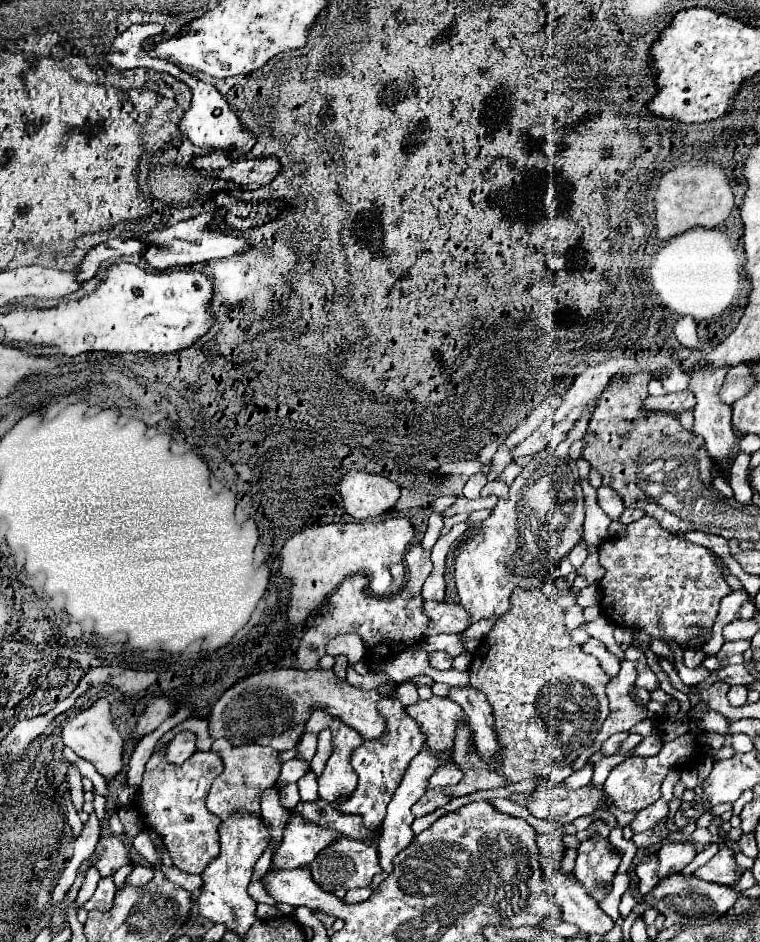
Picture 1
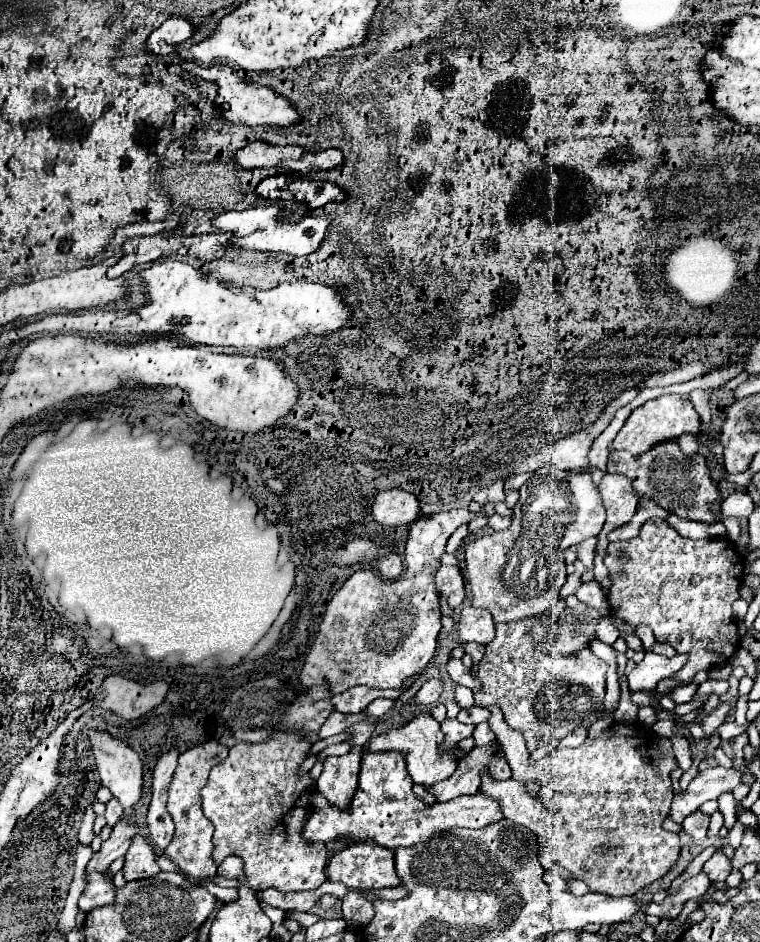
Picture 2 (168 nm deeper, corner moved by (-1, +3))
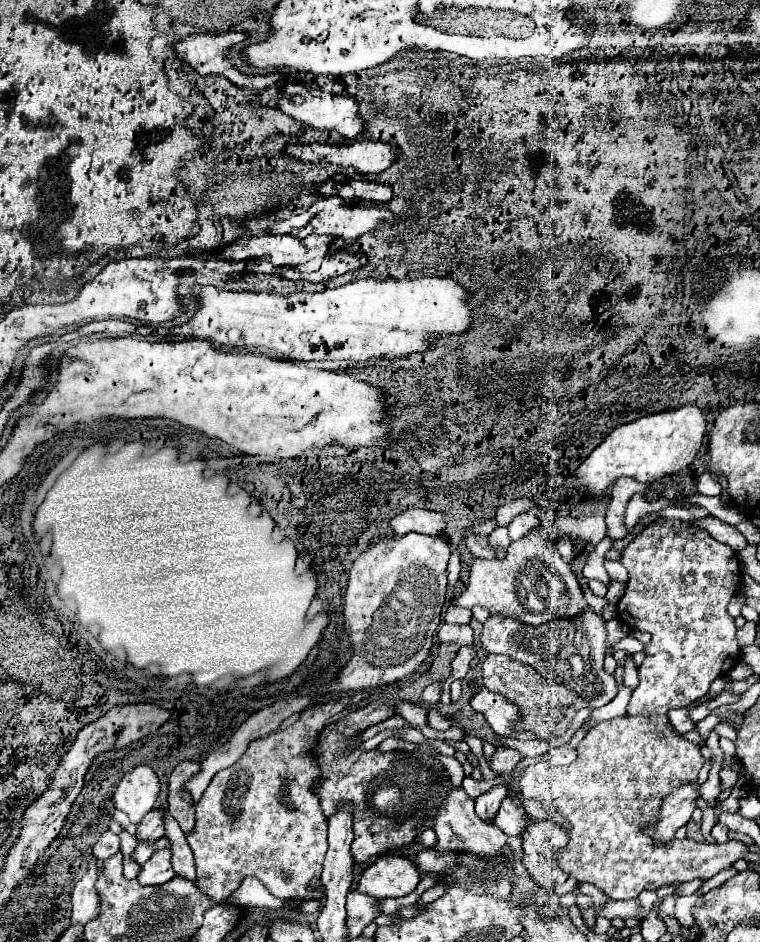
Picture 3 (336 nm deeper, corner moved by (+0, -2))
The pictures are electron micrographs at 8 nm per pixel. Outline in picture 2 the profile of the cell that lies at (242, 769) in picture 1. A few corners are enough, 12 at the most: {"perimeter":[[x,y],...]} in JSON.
{"perimeter":[[302,734],[240,742],[200,790],[212,858],[252,890],[316,890]]}

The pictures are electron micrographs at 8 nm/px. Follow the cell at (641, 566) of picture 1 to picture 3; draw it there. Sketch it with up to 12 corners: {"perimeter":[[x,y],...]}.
{"perimeter":[[685,521],[623,549],[617,617],[651,635],[627,715],[739,663],[731,547]]}

